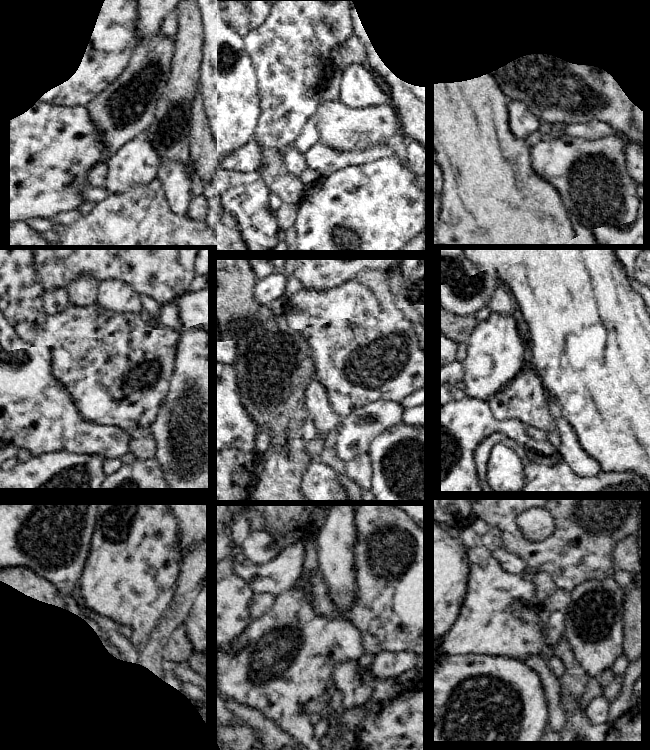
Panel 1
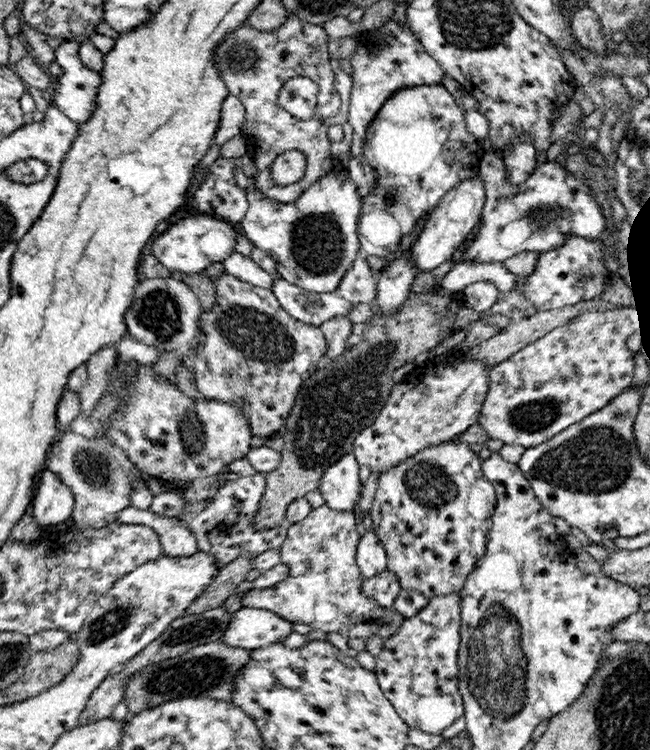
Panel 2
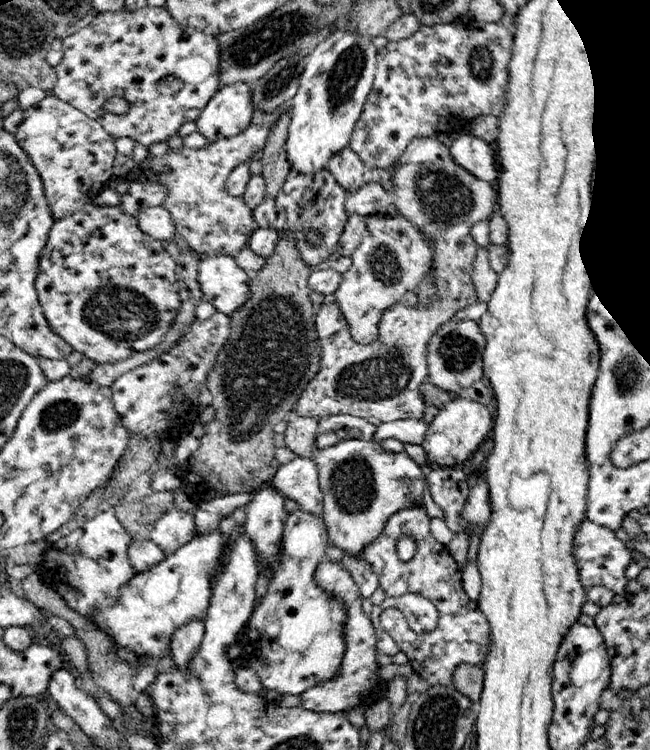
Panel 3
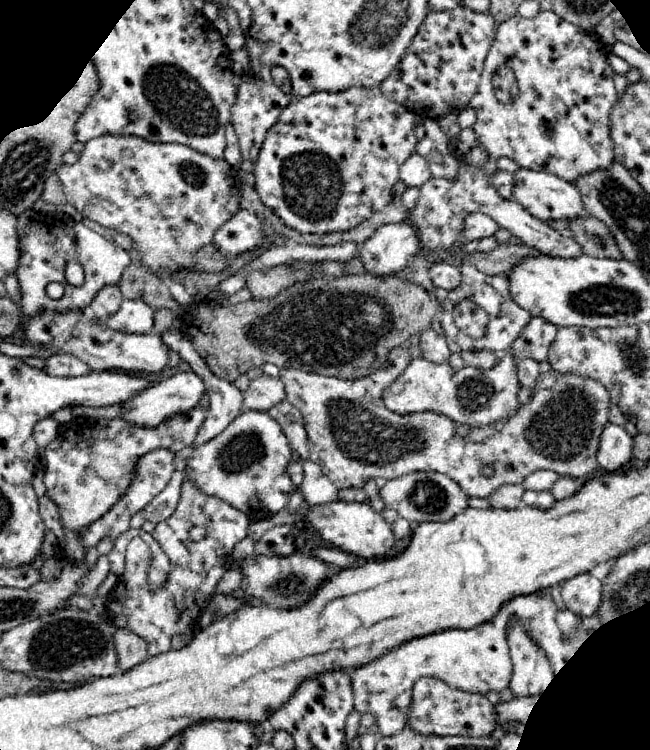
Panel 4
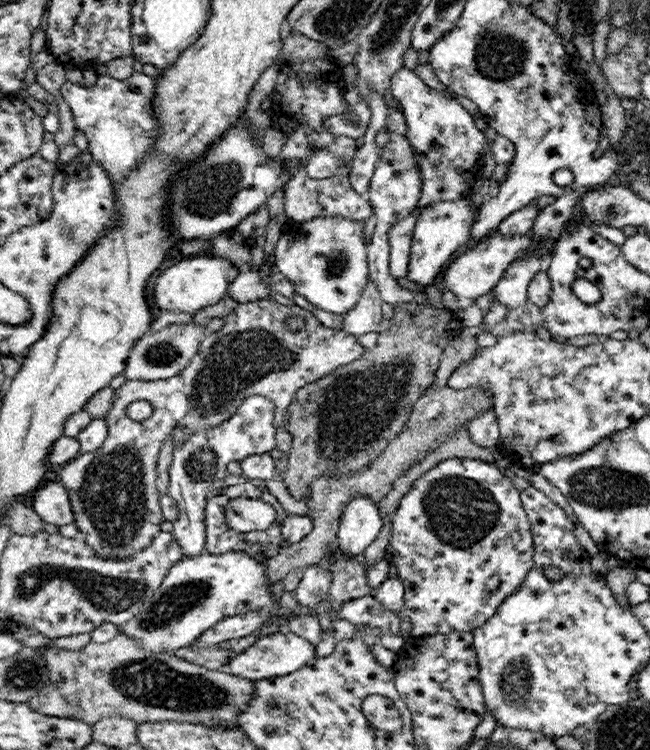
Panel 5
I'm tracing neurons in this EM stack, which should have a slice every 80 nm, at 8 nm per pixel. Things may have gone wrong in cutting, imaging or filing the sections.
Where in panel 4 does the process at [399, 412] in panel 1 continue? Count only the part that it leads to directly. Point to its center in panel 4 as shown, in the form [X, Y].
[289, 418]

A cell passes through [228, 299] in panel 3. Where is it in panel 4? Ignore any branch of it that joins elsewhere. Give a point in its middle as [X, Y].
[387, 249]

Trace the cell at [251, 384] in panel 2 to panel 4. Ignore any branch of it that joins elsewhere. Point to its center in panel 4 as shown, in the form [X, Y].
[351, 435]

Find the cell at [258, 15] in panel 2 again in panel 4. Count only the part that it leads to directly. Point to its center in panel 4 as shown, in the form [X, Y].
[131, 648]

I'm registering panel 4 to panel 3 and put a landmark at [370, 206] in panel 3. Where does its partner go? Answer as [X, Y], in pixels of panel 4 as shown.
[519, 368]

